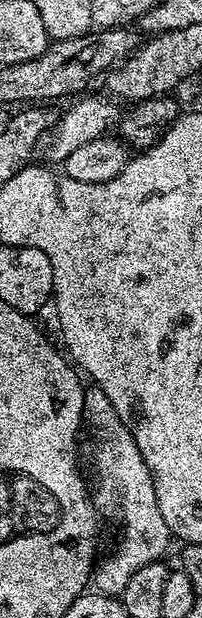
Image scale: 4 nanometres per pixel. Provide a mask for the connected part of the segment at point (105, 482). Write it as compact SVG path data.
M91 388L84 393L83 426L86 437L87 434L91 437L91 466L99 477L99 490L115 505L120 522L119 543L104 562L102 559L94 567L93 586L100 594L119 596L137 568L145 568L145 564L164 557L173 535L169 524L165 524L165 516L161 516L161 508L157 508L153 476L141 456L141 448L137 448L129 428L119 419L105 392Z

